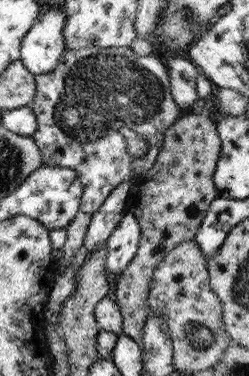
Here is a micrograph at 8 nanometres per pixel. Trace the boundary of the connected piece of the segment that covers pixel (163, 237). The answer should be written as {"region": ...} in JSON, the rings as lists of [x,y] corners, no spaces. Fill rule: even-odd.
{"region":[[[197,110],[191,111],[188,115],[179,117],[178,121],[164,133],[164,142],[153,167],[141,173],[138,181],[131,186],[128,196],[128,213],[133,214],[139,222],[140,242],[136,256],[119,274],[117,285],[115,285],[115,297],[123,317],[123,335],[133,338],[141,347],[143,347],[144,326],[149,316],[146,310],[148,309],[146,299],[150,292],[148,285],[152,280],[152,271],[160,264],[165,255],[174,250],[176,245],[194,239],[210,203],[219,196],[212,177],[220,151],[221,140],[214,121],[202,116]]]}

